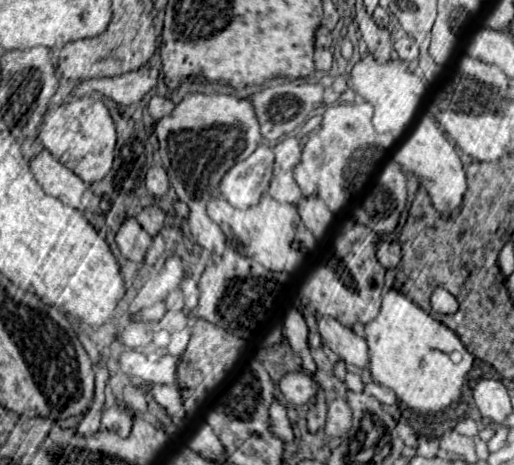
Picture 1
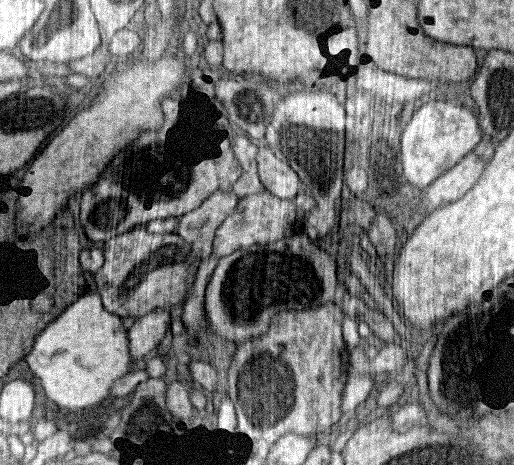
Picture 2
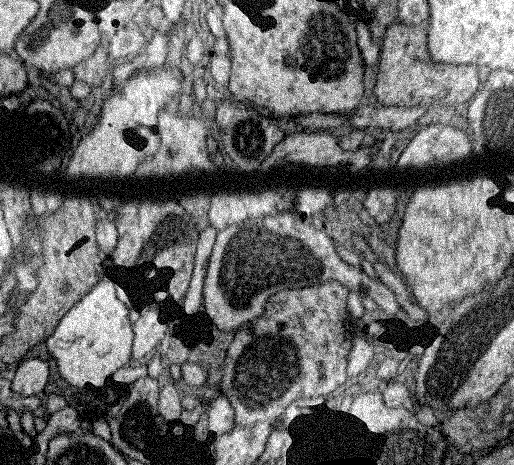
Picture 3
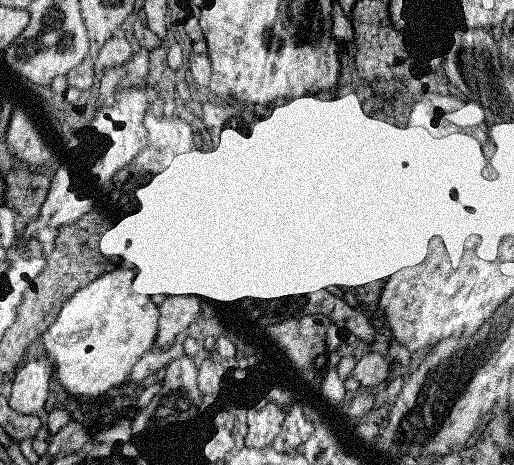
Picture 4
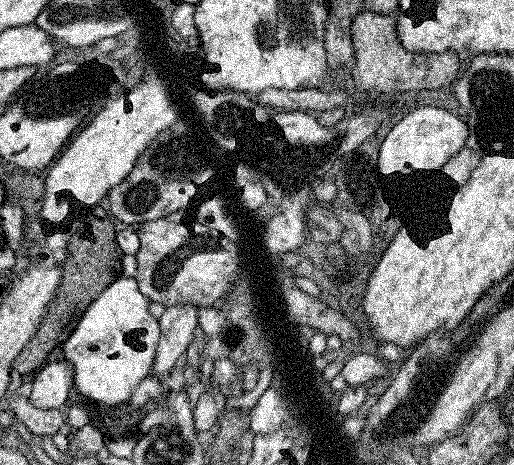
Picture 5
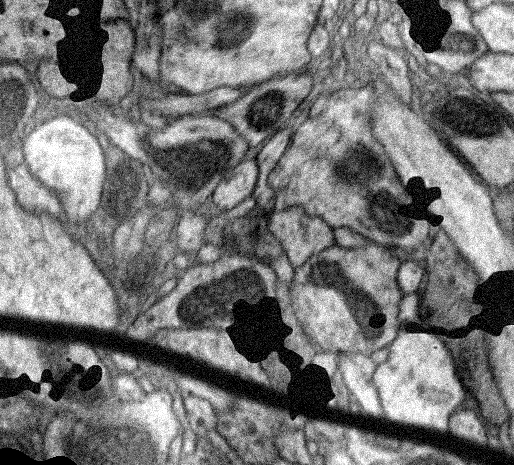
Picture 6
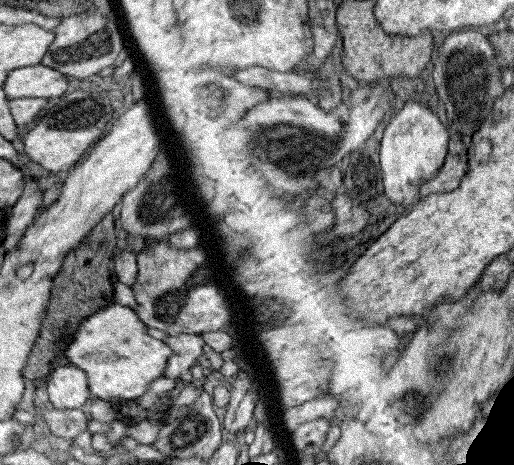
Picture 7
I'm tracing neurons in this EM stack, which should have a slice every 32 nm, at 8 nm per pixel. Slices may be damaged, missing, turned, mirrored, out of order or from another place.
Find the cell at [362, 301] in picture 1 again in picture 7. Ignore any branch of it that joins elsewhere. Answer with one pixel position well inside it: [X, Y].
[190, 296]

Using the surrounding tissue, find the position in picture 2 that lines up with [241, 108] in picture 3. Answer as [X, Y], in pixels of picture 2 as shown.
[238, 80]

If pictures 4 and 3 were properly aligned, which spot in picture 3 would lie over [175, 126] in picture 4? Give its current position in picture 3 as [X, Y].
[188, 124]

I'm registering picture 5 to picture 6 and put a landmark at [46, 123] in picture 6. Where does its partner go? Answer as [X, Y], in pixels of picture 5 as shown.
[445, 113]

